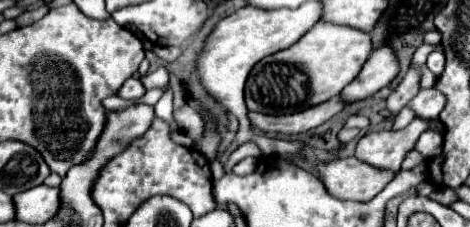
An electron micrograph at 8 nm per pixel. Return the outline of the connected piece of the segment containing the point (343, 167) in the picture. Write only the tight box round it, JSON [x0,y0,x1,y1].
[318,157,396,203]

